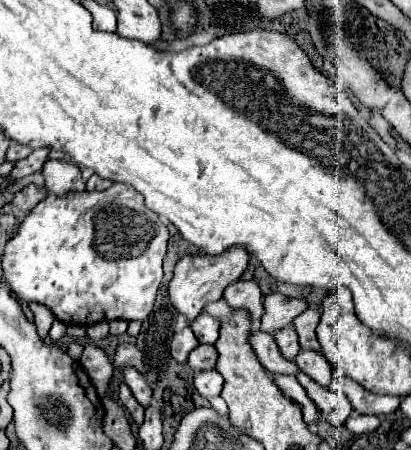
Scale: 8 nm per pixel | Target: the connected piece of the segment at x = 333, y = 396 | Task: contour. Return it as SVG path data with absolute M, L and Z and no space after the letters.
M296 372L296 380L302 384L308 398L316 404L320 412L320 420L326 420L332 426L342 426L346 422L346 418L352 412L352 406L344 392L330 392L328 388L312 382L312 378L300 372Z

